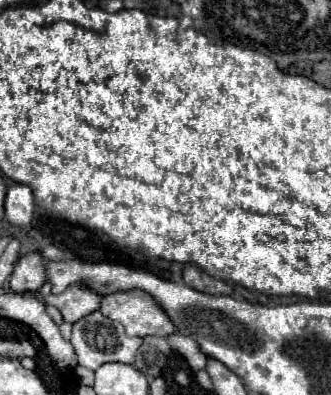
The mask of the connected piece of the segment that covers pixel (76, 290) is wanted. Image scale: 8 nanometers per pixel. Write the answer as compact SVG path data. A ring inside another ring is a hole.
M73 285L73 289L67 289L61 295L49 295L47 303L61 311L65 323L75 323L85 315L97 311L101 297L97 297L91 289Z

